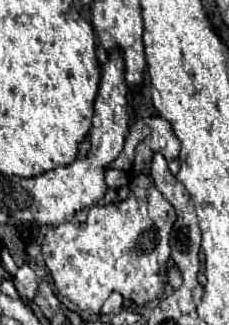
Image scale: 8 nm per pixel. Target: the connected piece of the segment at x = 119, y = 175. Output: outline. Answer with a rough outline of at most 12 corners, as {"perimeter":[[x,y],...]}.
{"perimeter":[[119,169],[105,171],[105,185],[119,189],[127,183],[125,171]]}

